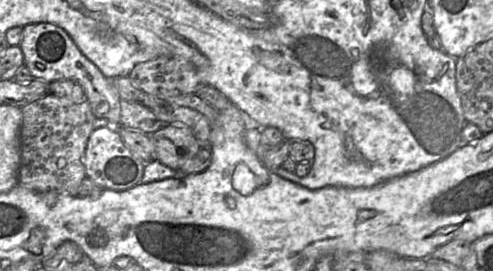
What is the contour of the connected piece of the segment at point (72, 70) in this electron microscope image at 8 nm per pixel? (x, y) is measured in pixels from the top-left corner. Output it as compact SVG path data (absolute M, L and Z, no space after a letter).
M31 23L23 27L19 44L24 65L34 79L48 83L58 80L73 80L81 85L91 110L96 118L104 118L118 124L121 116L120 96L111 80L79 50L70 35L59 26L48 23Z

